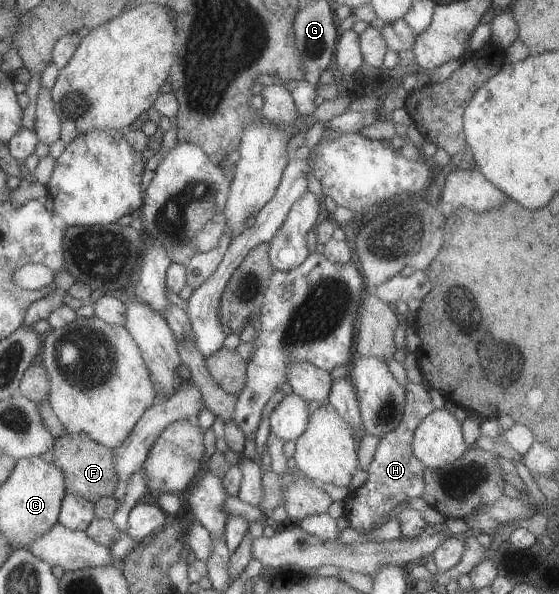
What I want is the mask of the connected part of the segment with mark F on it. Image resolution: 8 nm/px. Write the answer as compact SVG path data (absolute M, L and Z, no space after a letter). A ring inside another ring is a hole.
M63 433L54 438L51 450L52 462L64 475L65 495L80 496L93 503L96 499L113 496L116 485L120 481L116 479L114 473L113 449L95 443L84 433L76 433L76 435Z

